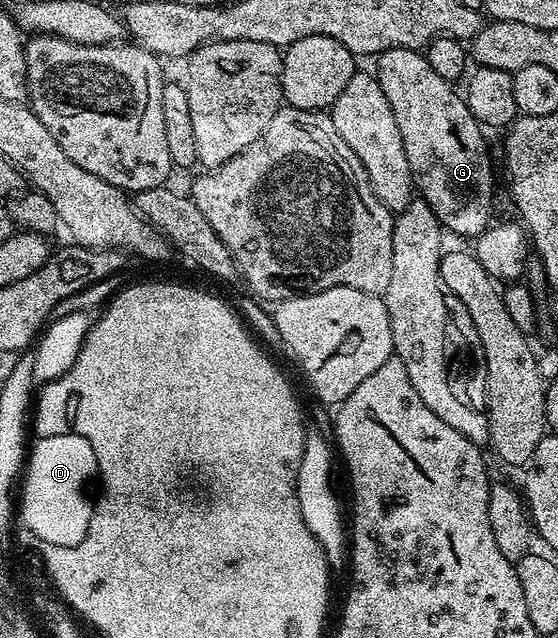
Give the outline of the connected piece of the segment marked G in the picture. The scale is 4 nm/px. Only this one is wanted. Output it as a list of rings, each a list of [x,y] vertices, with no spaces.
[[[389,48],[378,55],[377,62],[381,92],[385,92],[389,108],[393,108],[393,120],[397,120],[405,144],[405,156],[409,160],[411,180],[418,197],[433,208],[433,216],[437,216],[444,231],[451,233],[452,230],[468,240],[480,237],[491,222],[491,209],[495,206],[495,174],[491,171],[491,158],[483,139],[484,127],[471,115],[466,101],[455,95],[456,87],[433,72],[433,64],[429,64],[426,53],[409,48]]]

